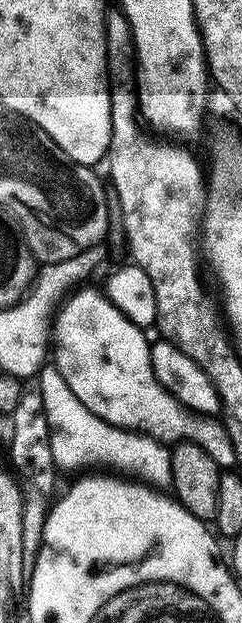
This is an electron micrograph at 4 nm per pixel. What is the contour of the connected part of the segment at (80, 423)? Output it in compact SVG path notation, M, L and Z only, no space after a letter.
M46 364L42 366L39 381L41 381L39 389L43 408L46 410L47 424L49 425L50 448L54 467L62 466L65 470L81 470L84 466L110 466L113 470L122 470L125 473L122 475L132 476L153 488L163 488L159 486L168 487L170 485L171 464L169 463L169 455L171 450L168 445L156 442L146 434L120 430L118 426L107 424L99 416L92 414L75 396L75 392L71 392L71 388L67 388L67 380L63 380L63 376L57 370L56 365Z

